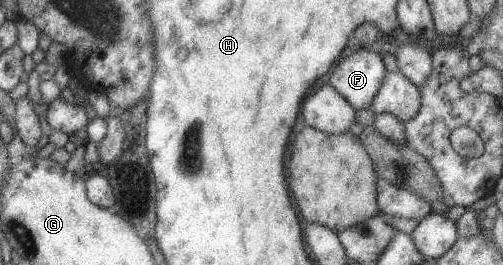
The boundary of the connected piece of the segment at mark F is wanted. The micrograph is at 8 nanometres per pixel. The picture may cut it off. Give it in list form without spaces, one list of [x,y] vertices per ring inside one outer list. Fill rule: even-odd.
[[[360,47],[336,62],[328,82],[352,108],[362,110],[372,104],[384,74],[386,68],[377,48]]]

